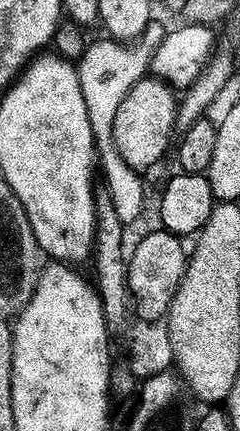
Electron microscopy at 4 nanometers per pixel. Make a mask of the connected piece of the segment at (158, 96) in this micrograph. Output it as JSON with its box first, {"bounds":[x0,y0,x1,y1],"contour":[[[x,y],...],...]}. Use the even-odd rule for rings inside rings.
{"bounds":[114,76,176,172],"contour":[[[143,76],[120,100],[114,121],[114,143],[124,162],[133,170],[147,172],[166,154],[170,137],[176,134],[175,127],[176,94],[161,78]]]}

